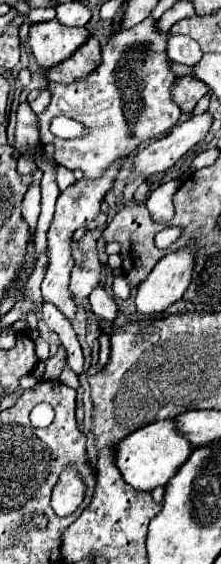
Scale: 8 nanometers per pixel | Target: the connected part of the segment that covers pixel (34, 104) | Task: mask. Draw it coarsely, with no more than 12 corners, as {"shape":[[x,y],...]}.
{"shape":[[40,89],[40,95],[30,101],[30,107],[40,115],[50,103],[50,89]]}

